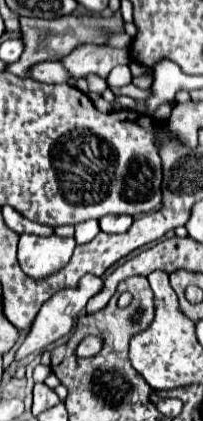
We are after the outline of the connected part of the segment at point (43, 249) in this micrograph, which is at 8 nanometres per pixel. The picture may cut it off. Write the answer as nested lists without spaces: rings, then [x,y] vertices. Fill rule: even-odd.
[[[21,235],[19,239],[19,265],[25,275],[33,279],[45,279],[63,269],[75,249],[73,237],[37,237]]]

